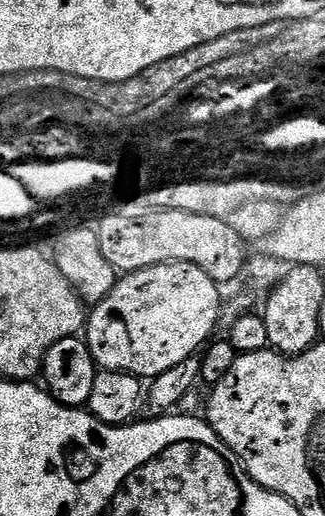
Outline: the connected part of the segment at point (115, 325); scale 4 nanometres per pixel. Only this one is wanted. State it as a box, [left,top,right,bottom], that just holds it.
[84,261,224,379]

